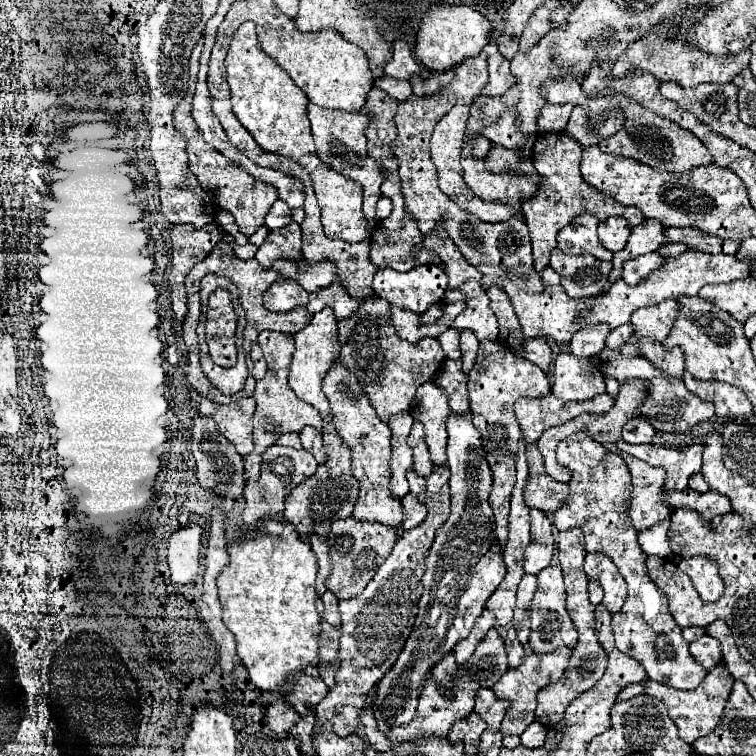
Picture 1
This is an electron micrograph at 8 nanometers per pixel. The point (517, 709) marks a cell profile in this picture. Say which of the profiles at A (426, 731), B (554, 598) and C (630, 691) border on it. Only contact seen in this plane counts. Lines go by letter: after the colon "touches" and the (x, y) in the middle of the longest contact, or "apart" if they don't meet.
A: touches (500, 677)
B: touches (553, 651)
C: apart

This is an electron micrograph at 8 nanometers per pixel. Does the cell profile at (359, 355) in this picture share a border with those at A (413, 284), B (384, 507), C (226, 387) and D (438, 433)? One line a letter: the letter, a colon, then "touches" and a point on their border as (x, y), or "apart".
A: touches (384, 299)
B: touches (362, 391)
C: apart
D: touches (415, 393)

